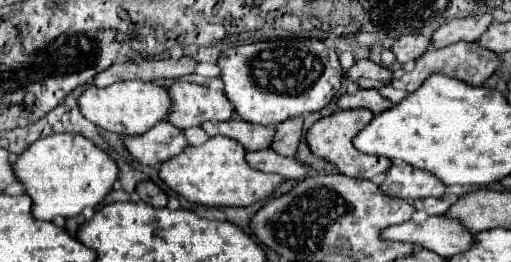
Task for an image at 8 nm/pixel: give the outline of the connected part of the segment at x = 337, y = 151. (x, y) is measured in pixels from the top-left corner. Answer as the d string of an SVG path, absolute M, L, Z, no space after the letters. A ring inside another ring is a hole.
M351 109L351 111L335 111L329 117L323 117L319 121L315 121L307 135L305 141L311 149L313 155L325 159L327 163L333 163L339 173L347 175L347 177L357 177L357 179L375 179L377 175L381 175L383 171L387 171L389 159L383 157L375 157L375 155L363 155L359 151L355 151L353 147L353 135L357 135L369 121L373 119L371 111L363 111L363 109Z

